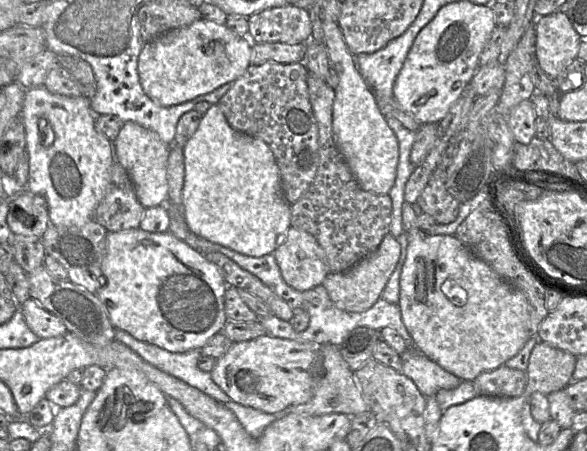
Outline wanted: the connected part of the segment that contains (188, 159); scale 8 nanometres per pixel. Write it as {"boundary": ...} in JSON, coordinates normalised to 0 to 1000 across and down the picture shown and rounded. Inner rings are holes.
{"boundary":[[[361,231],[313,322],[312,350],[310,475],[319,506],[341,528],[414,565],[446,570],[465,561],[496,503],[496,455],[484,435],[477,379],[457,319],[400,288],[371,231]]]}

